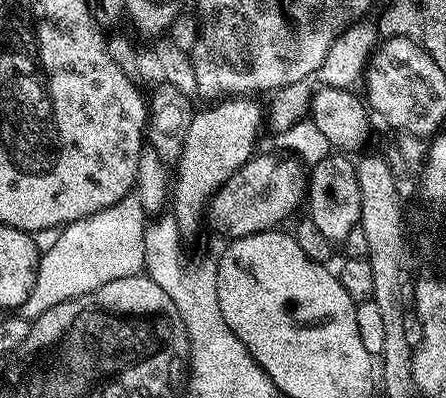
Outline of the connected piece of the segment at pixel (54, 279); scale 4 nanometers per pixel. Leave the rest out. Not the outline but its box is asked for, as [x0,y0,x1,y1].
[23,194,145,317]

